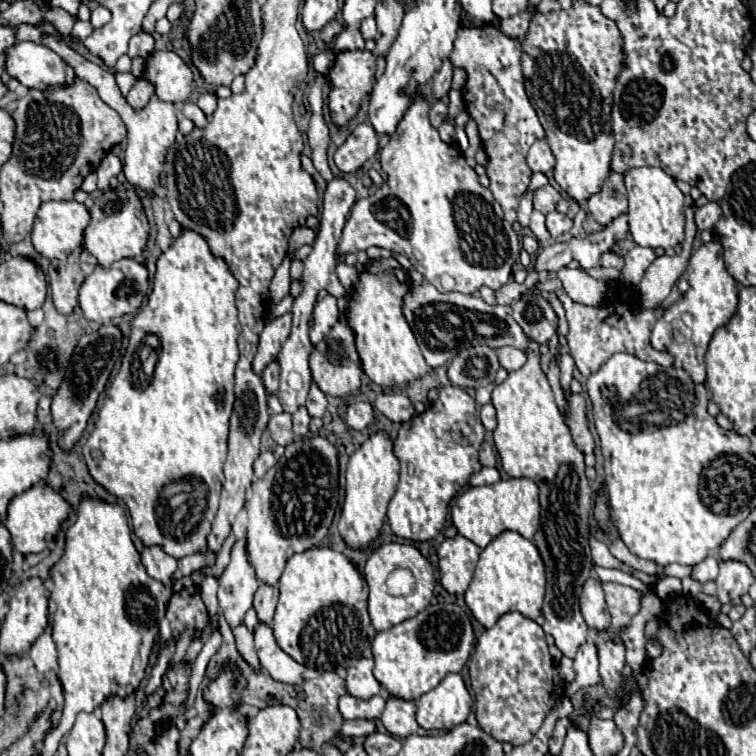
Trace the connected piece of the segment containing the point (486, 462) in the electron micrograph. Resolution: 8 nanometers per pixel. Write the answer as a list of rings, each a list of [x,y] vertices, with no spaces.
[[[483,442],[481,444],[481,450],[479,450],[479,462],[483,464],[483,466],[495,466],[495,452],[493,452],[493,448],[491,448],[491,444],[487,444],[487,442]]]

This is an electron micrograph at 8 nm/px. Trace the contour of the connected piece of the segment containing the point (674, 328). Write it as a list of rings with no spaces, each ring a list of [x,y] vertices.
[[[711,240],[697,248],[687,264],[685,278],[689,282],[689,292],[683,294],[683,300],[669,306],[665,314],[657,320],[651,332],[651,344],[657,350],[669,352],[675,358],[675,368],[683,368],[699,384],[705,380],[705,352],[713,332],[727,324],[727,320],[737,312],[737,292],[739,284],[727,272],[723,260],[723,246],[719,240]]]

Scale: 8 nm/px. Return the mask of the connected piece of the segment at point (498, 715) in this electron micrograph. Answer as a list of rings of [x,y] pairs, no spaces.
[[[521,612],[503,614],[493,628],[485,630],[479,636],[475,652],[469,658],[469,676],[471,686],[475,690],[475,716],[479,726],[485,732],[489,732],[495,740],[511,742],[513,746],[527,744],[533,738],[533,734],[541,728],[547,712],[563,696],[563,680],[559,678],[559,672],[547,650],[545,632],[537,622],[525,618]]]

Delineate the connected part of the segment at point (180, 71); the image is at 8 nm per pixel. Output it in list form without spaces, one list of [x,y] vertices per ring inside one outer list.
[[[153,52],[145,60],[143,76],[153,84],[159,100],[185,102],[191,96],[193,72],[175,52]]]

